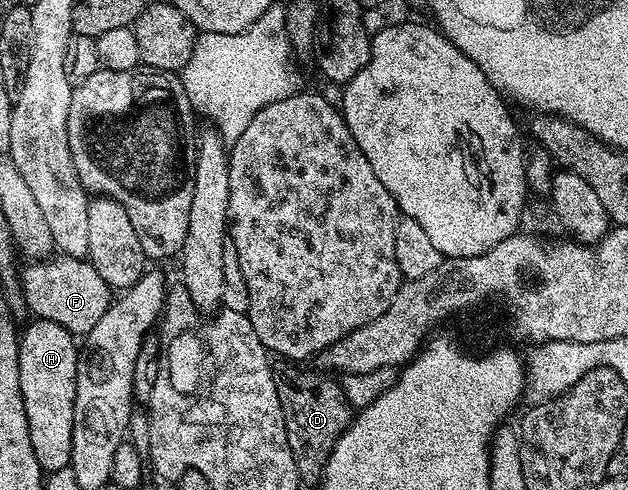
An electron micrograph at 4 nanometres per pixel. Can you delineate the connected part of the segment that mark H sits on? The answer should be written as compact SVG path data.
M34 318L26 326L21 329L18 341L20 394L24 398L32 452L43 473L49 474L70 467L80 348L75 336L56 322Z

